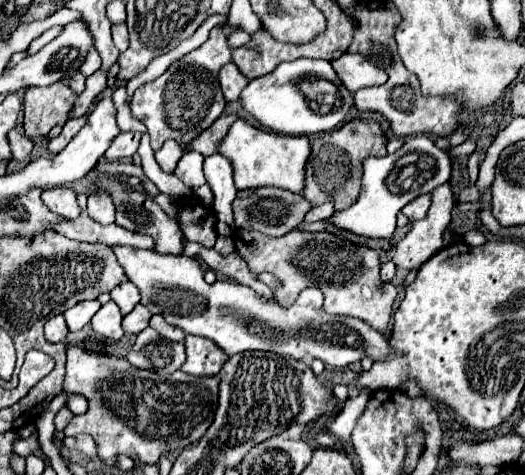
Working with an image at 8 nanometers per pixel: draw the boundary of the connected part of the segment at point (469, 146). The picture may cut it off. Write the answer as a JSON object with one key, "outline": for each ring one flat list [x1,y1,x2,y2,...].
{"outline":[[467,139,464,143,455,146,450,151,450,156,461,157,469,156,476,149,476,142,472,139]]}

